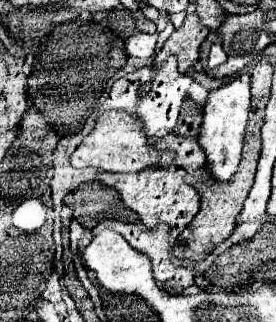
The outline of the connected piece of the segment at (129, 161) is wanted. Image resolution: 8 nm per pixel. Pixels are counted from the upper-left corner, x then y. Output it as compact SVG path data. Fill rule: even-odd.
M106 111L98 117L92 133L72 153L72 165L80 169L96 167L100 171L110 171L110 173L142 171L142 149L148 149L148 135L142 135L138 119L134 119L134 115L126 111Z

